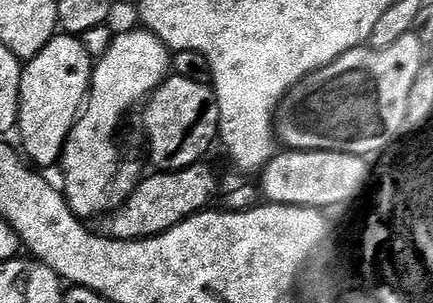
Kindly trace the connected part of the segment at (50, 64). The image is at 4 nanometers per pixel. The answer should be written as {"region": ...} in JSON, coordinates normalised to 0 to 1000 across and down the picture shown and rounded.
{"region":[[[132,116],[88,168],[88,182],[62,191],[46,231],[46,363],[37,426],[46,439],[53,515],[85,561],[111,564],[148,515],[148,475],[176,393],[196,356],[203,290],[212,271],[217,195],[176,116]]]}

